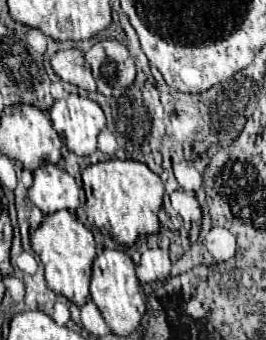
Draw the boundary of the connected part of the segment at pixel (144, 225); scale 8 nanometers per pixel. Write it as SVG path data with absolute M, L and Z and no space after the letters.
M132 159L98 161L82 171L82 182L87 215L104 235L110 235L120 245L132 245L140 233L150 235L158 231L158 209L164 199L164 185L146 163Z

